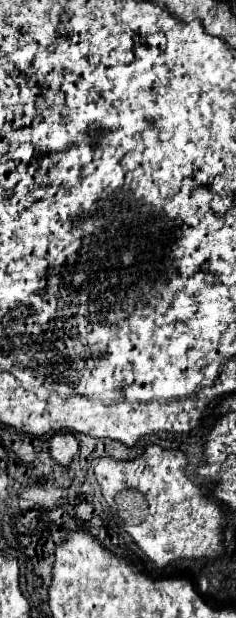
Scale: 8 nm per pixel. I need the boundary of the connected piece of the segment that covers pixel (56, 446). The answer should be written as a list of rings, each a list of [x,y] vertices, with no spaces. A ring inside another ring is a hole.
[[[57,433],[51,439],[51,457],[59,465],[69,465],[73,455],[77,453],[77,449],[79,449],[77,439],[71,433]]]

